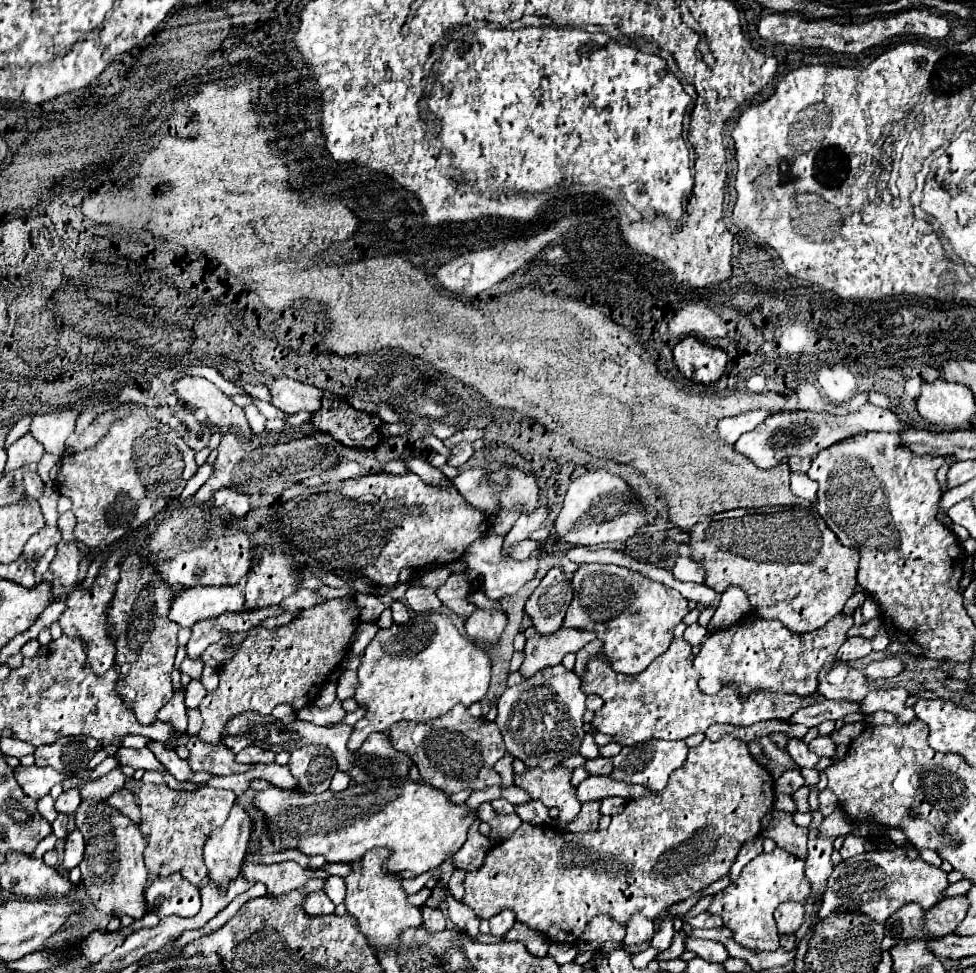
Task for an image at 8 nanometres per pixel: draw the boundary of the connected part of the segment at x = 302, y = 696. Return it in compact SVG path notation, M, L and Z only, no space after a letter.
M343 596L301 610L287 626L277 626L273 630L253 628L235 656L217 668L219 688L207 694L199 706L203 716L203 728L199 732L201 742L225 744L225 726L243 712L271 714L279 704L289 704L297 712L309 706L331 678L331 672L339 668L357 626L359 608L355 598Z

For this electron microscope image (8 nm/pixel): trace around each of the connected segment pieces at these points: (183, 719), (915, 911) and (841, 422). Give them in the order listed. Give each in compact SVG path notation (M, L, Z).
M173 694L173 698L157 712L159 722L167 722L173 728L173 736L181 736L187 730L187 716L185 716L185 702L183 694Z
M907 902L905 908L901 906L897 912L893 912L889 920L885 920L885 936L881 942L883 950L889 950L899 940L913 936L913 932L921 928L921 916L923 916L923 908L915 902Z
M865 404L861 410L847 414L847 416L829 416L829 414L817 414L817 412L777 412L777 414L769 414L755 430L745 432L733 444L733 450L737 454L743 454L745 458L749 458L757 468L769 470L789 456L813 458L819 450L823 450L847 436L853 436L857 432L865 432L865 430L899 432L899 430L903 430L903 426L889 410L877 408L873 404Z

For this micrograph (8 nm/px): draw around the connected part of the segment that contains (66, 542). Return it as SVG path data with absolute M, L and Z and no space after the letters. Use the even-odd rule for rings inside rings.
M65 512L59 516L57 528L61 530L63 540L57 544L57 556L53 558L53 562L49 566L49 572L53 572L63 586L61 598L67 598L73 592L73 588L79 584L77 572L79 572L79 560L81 560L79 548L75 544L75 536L73 536L75 524L67 514L73 514L73 512Z

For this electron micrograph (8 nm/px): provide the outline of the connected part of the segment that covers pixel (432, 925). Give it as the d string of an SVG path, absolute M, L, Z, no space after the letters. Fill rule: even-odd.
M423 908L423 924L429 932L439 932L445 930L447 920L439 908Z

